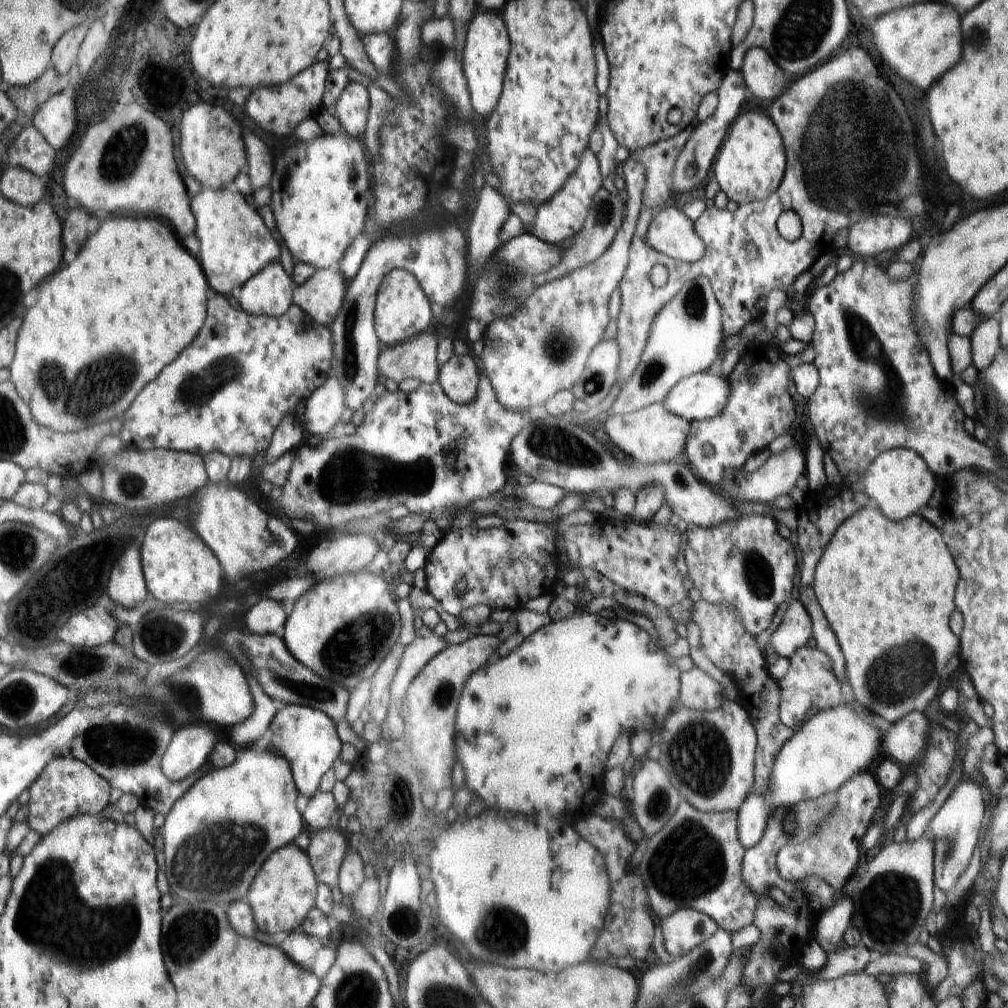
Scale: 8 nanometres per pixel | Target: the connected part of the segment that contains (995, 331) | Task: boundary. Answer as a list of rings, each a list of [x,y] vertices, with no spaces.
[[[984,318],[969,336],[973,366],[978,371],[988,368],[1001,350],[999,322],[994,318]]]

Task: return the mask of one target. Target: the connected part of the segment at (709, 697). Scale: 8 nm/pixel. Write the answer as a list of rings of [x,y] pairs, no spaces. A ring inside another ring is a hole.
[[[698,667],[682,671],[679,701],[685,709],[713,711],[726,701],[724,687]]]

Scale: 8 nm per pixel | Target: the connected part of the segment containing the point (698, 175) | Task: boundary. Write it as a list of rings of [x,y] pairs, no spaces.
[[[732,68],[722,79],[717,93],[719,96],[719,104],[715,112],[706,118],[706,120],[700,121],[700,125],[692,131],[690,138],[686,141],[682,152],[675,162],[671,192],[676,191],[682,194],[692,191],[694,188],[704,186],[704,180],[706,180],[706,176],[710,174],[713,168],[712,162],[714,162],[714,158],[716,158],[716,152],[720,150],[720,146],[723,145],[722,142],[725,141],[724,138],[726,138],[726,134],[728,134],[728,128],[731,128],[733,122],[740,116],[740,108],[742,108],[742,104],[744,104],[750,96],[750,92],[740,70],[735,71]]]

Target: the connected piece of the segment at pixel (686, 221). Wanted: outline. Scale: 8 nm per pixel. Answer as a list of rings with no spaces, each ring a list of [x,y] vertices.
[[[664,206],[646,221],[643,234],[646,244],[662,253],[669,260],[693,263],[700,260],[705,253],[705,244],[697,235],[693,222],[675,206]]]

